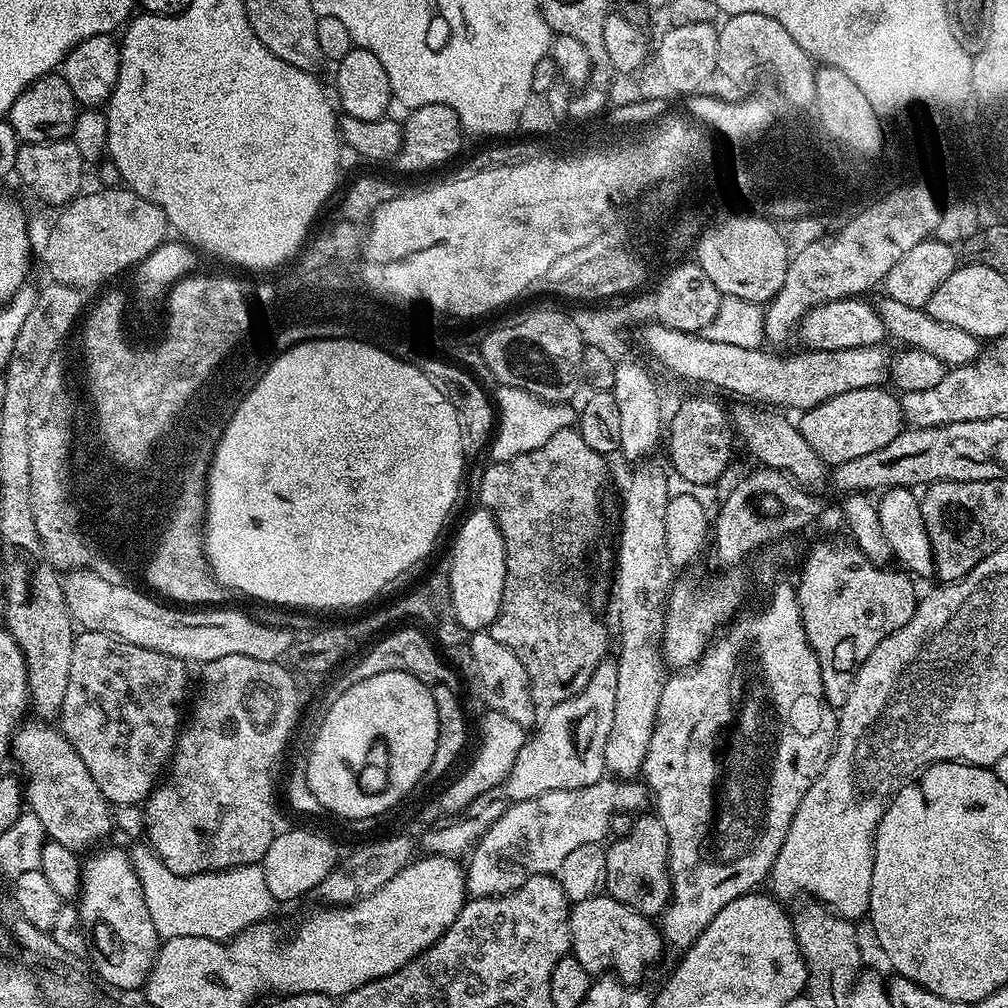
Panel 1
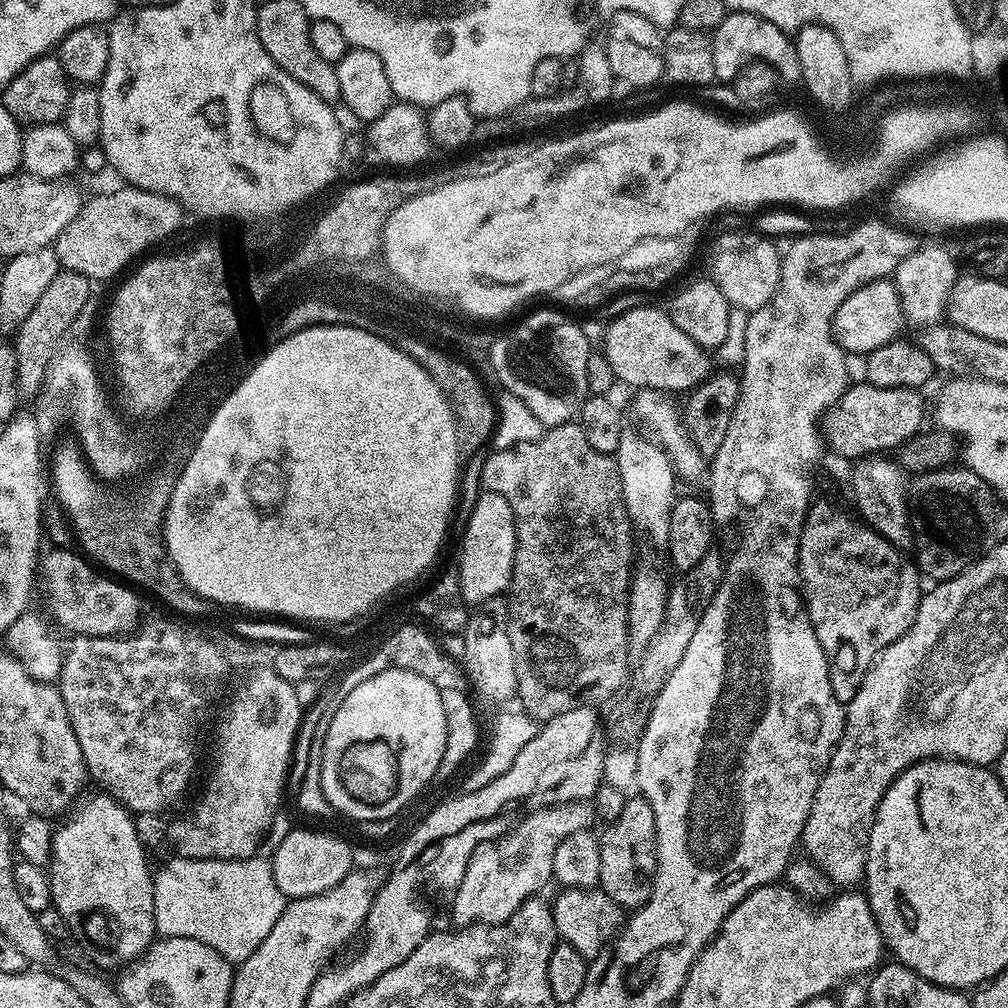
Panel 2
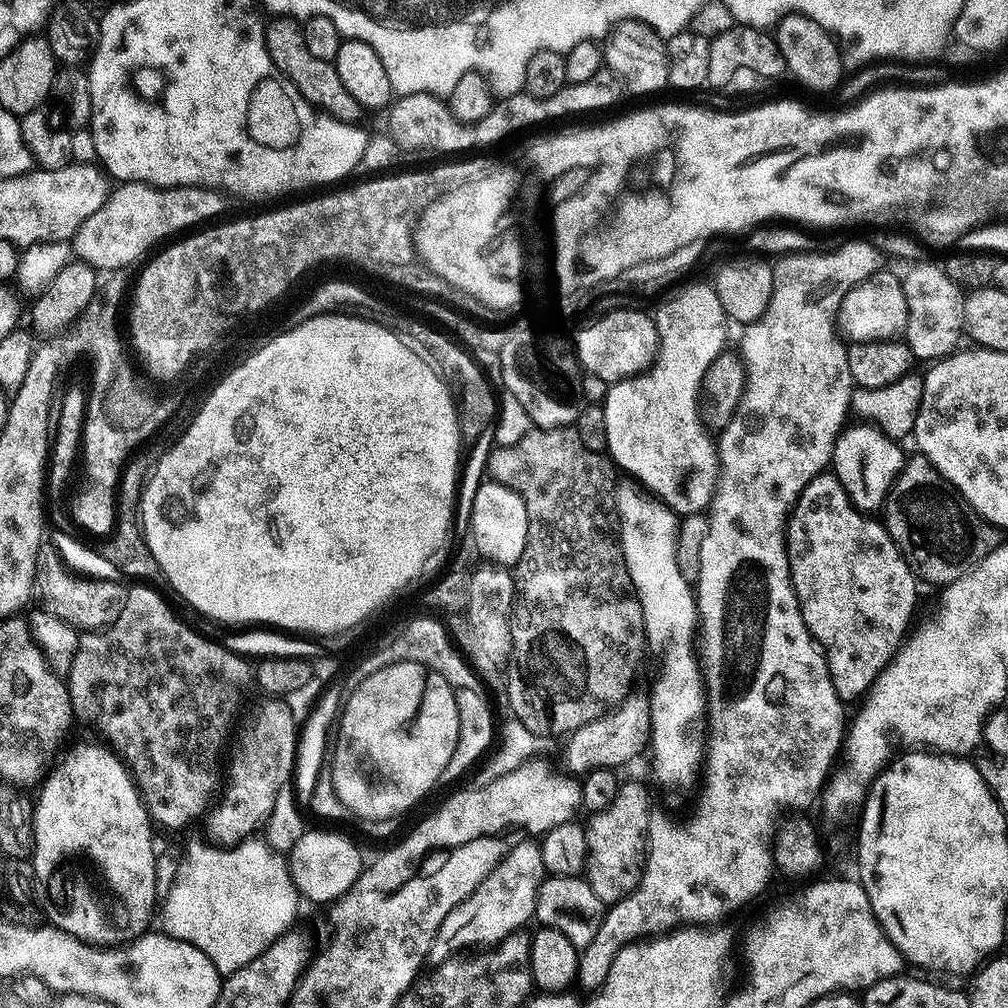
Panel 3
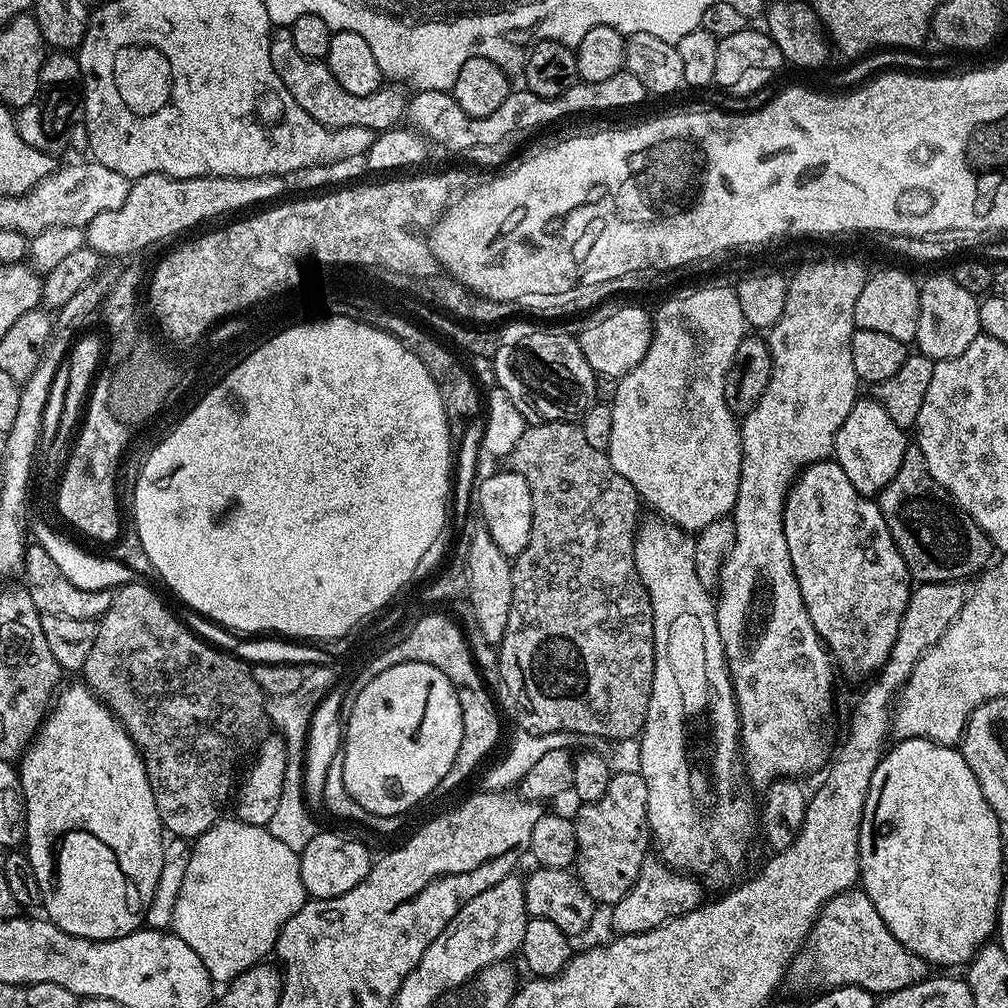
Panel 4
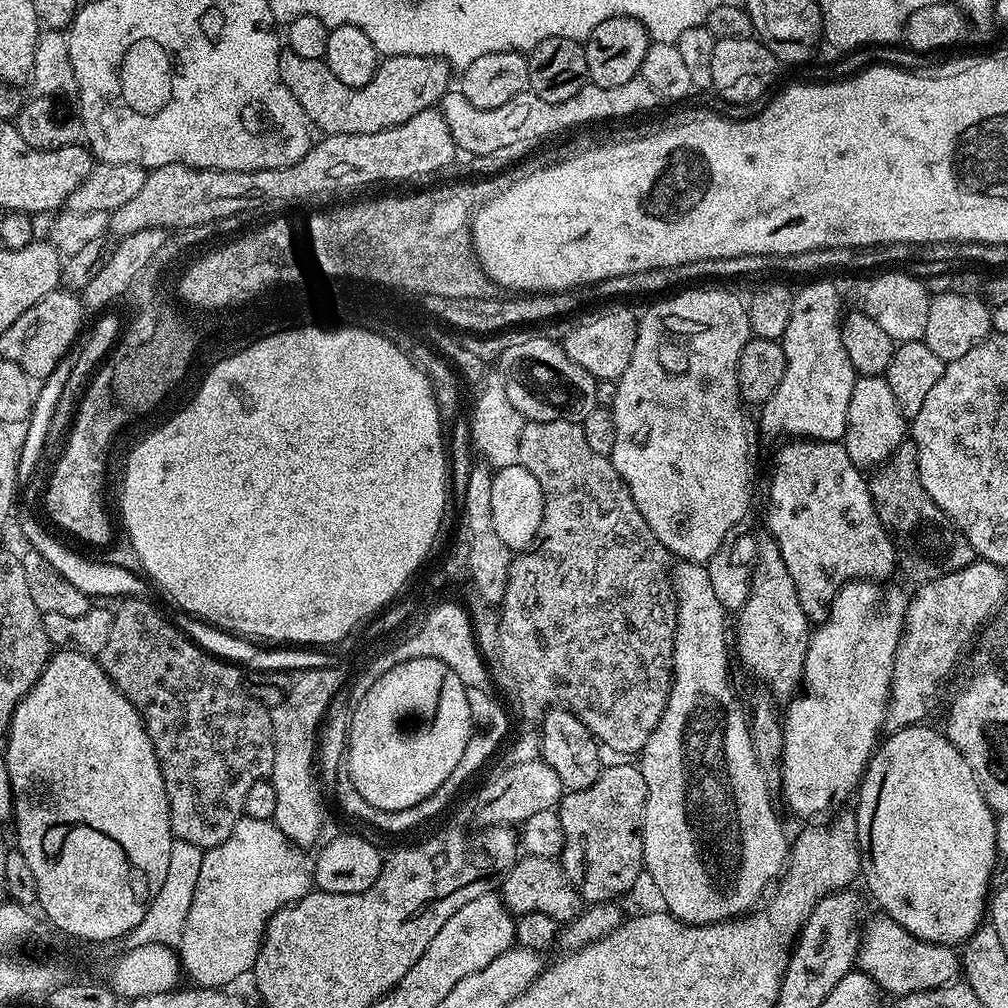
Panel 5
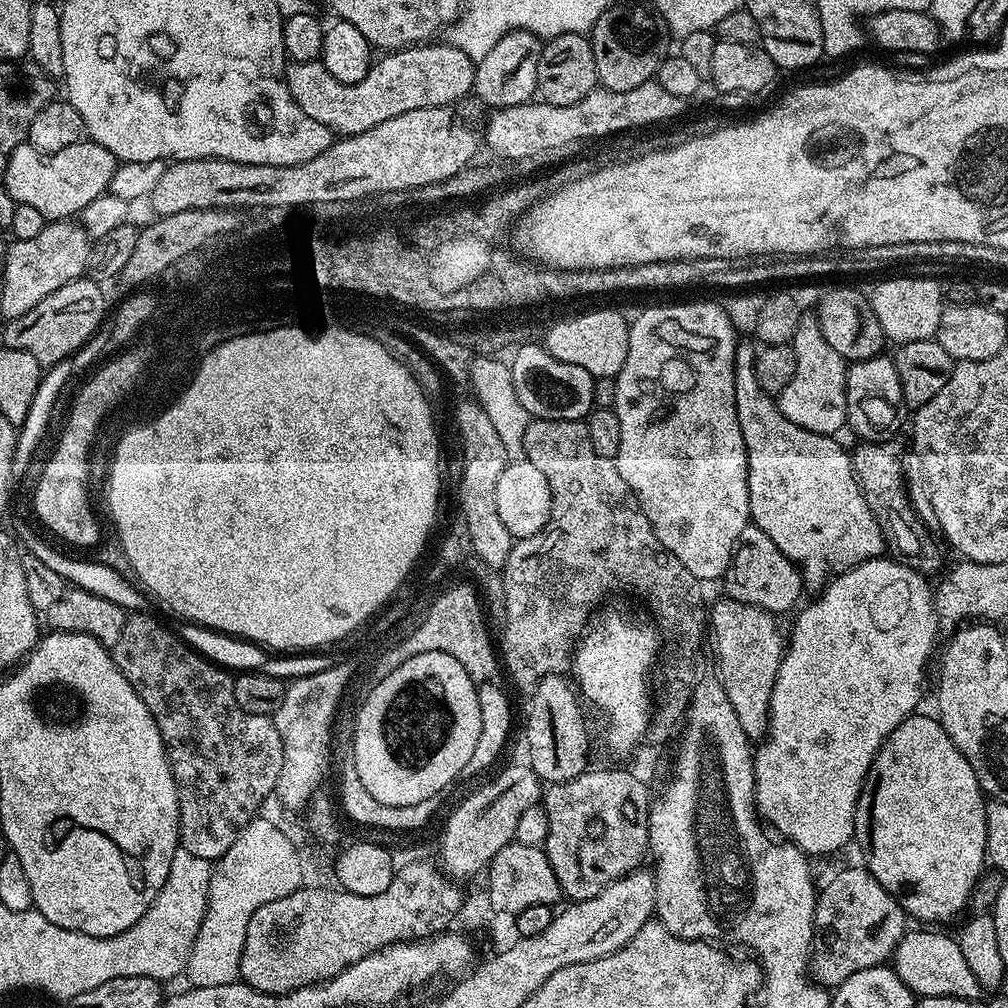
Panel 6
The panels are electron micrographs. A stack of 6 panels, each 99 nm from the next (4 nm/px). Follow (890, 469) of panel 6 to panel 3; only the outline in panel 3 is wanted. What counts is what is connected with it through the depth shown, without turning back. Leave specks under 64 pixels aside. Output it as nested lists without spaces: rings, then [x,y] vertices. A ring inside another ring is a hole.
[[[913,454],[913,456],[909,455],[907,459],[905,459],[903,472],[900,473],[896,483],[893,484],[892,491],[888,493],[886,505],[882,514],[882,520],[887,527],[888,533],[892,535],[893,542],[900,547],[900,553],[904,556],[905,560],[907,560],[909,566],[912,567],[912,571],[916,573],[921,581],[929,580],[932,584],[940,584],[939,586],[950,585],[958,578],[962,578],[962,574],[971,572],[972,567],[979,562],[978,554],[982,552],[982,544],[984,544],[984,542],[980,540],[980,534],[978,534],[976,528],[978,523],[977,512],[975,510],[966,510],[966,506],[954,496],[954,489],[956,489],[955,485],[946,486],[946,481],[948,481],[948,479],[933,467],[925,456],[919,454]]]

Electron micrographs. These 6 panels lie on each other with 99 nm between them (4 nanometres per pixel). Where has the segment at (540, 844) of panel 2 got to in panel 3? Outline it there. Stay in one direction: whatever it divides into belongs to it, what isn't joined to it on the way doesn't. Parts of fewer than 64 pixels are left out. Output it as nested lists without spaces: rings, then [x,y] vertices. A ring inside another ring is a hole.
[[[532,838],[524,839],[528,840],[509,847],[496,869],[461,904],[454,906],[446,918],[442,918],[442,926],[438,926],[438,934],[432,943],[430,956],[433,961],[447,960],[453,954],[477,946],[499,945],[507,936],[523,929],[520,927],[528,919],[531,921],[535,917],[536,895],[546,873],[539,843]]]

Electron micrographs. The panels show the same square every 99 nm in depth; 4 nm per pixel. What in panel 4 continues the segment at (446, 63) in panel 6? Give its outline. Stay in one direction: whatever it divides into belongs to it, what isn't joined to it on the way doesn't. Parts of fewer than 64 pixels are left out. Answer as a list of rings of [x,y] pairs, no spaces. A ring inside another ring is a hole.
[[[280,30],[273,35],[270,42],[270,62],[274,66],[274,74],[282,78],[282,86],[290,90],[294,102],[298,102],[298,106],[302,106],[302,110],[306,110],[306,114],[310,114],[310,118],[322,126],[333,130],[369,128],[373,134],[379,134],[387,132],[389,128],[397,127],[405,119],[406,96],[404,98],[405,89],[403,87],[382,86],[369,96],[349,94],[338,83],[338,78],[330,74],[324,60],[311,60],[298,54],[291,31]]]

